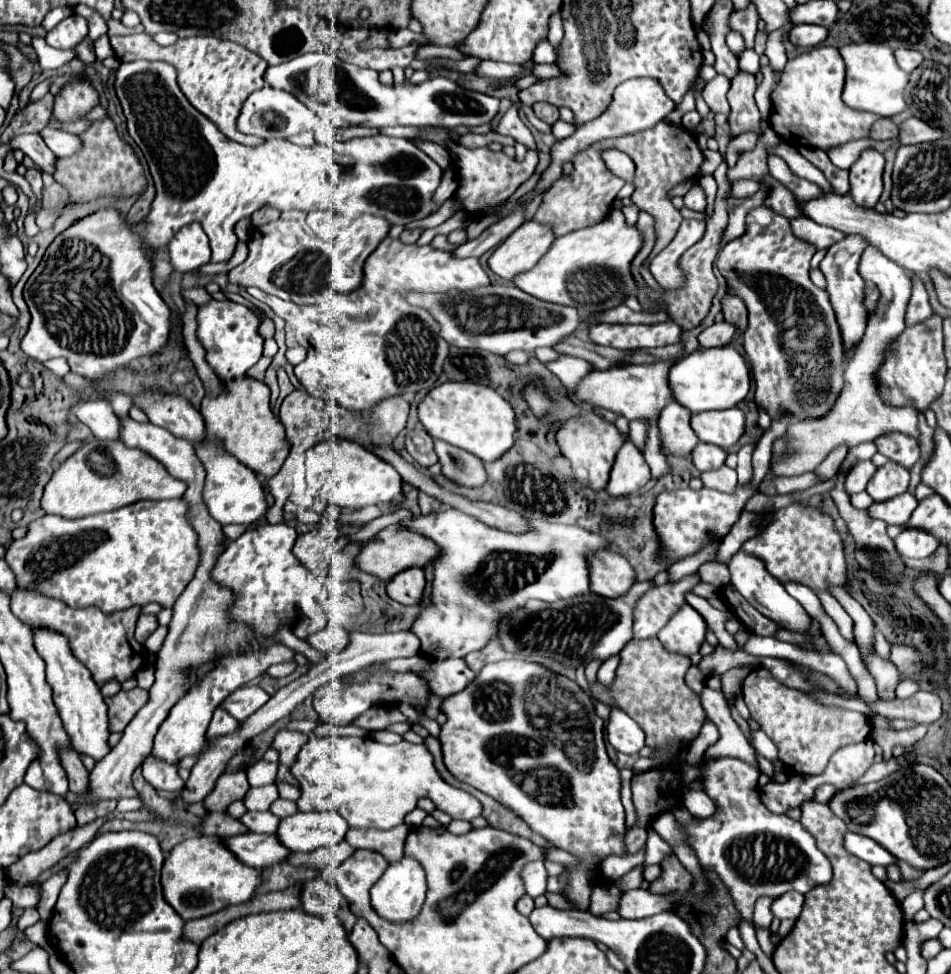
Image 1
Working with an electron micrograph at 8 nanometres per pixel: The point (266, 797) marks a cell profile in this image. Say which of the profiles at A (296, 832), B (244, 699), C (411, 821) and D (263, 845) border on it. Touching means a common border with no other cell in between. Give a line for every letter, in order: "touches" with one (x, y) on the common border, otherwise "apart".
A: apart
B: apart
C: apart
D: apart

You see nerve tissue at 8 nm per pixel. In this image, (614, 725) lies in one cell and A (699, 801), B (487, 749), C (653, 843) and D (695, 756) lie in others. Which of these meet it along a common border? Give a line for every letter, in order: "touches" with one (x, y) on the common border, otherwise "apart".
A: apart
B: touches (604, 733)
C: apart
D: apart

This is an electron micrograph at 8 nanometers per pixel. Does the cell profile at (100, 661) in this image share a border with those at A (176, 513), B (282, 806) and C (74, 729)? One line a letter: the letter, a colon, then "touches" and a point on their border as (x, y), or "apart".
A: touches (74, 607)
B: apart
C: touches (71, 651)

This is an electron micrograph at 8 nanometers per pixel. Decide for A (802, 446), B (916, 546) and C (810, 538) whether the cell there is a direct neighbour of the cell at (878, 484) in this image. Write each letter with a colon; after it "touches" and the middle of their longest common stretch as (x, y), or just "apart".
A: apart
B: apart
C: apart

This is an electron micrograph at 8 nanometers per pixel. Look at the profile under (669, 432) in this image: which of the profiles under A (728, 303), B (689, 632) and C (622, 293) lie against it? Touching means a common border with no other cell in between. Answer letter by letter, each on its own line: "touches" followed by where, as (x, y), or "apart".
A: apart
B: apart
C: apart

